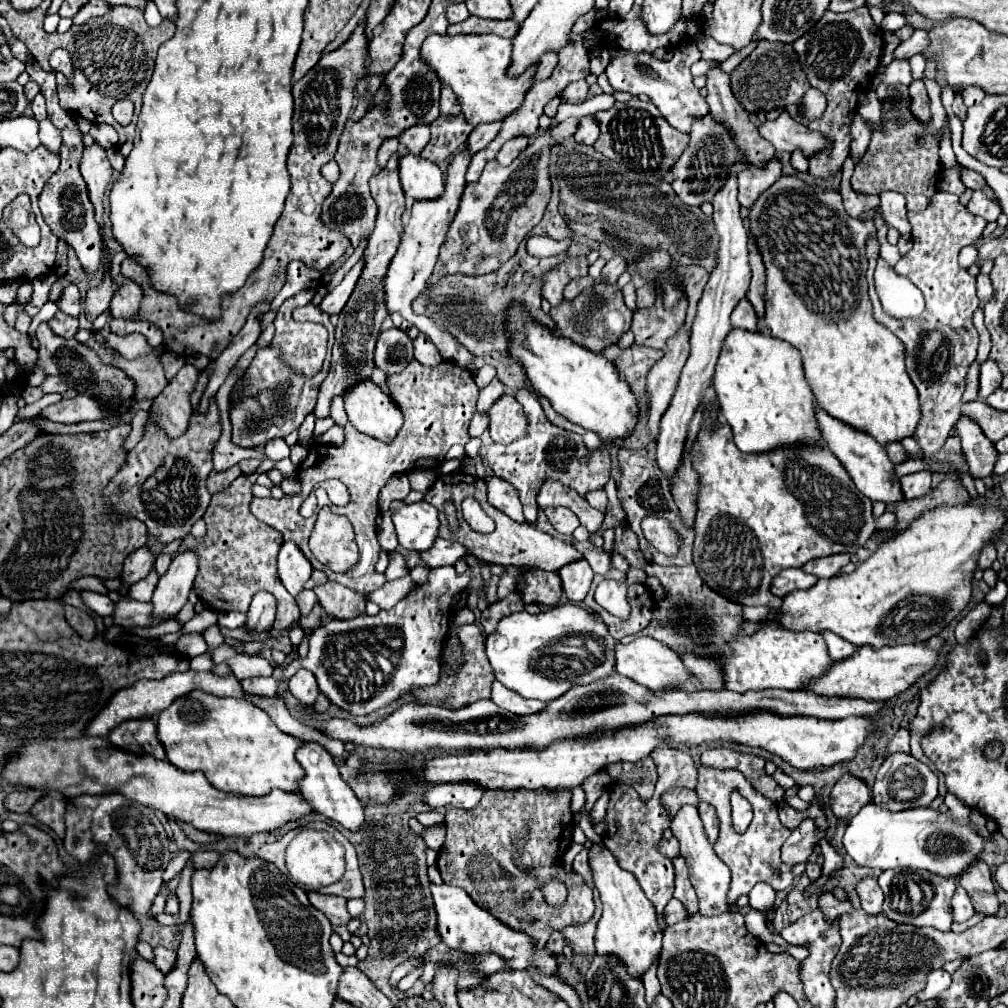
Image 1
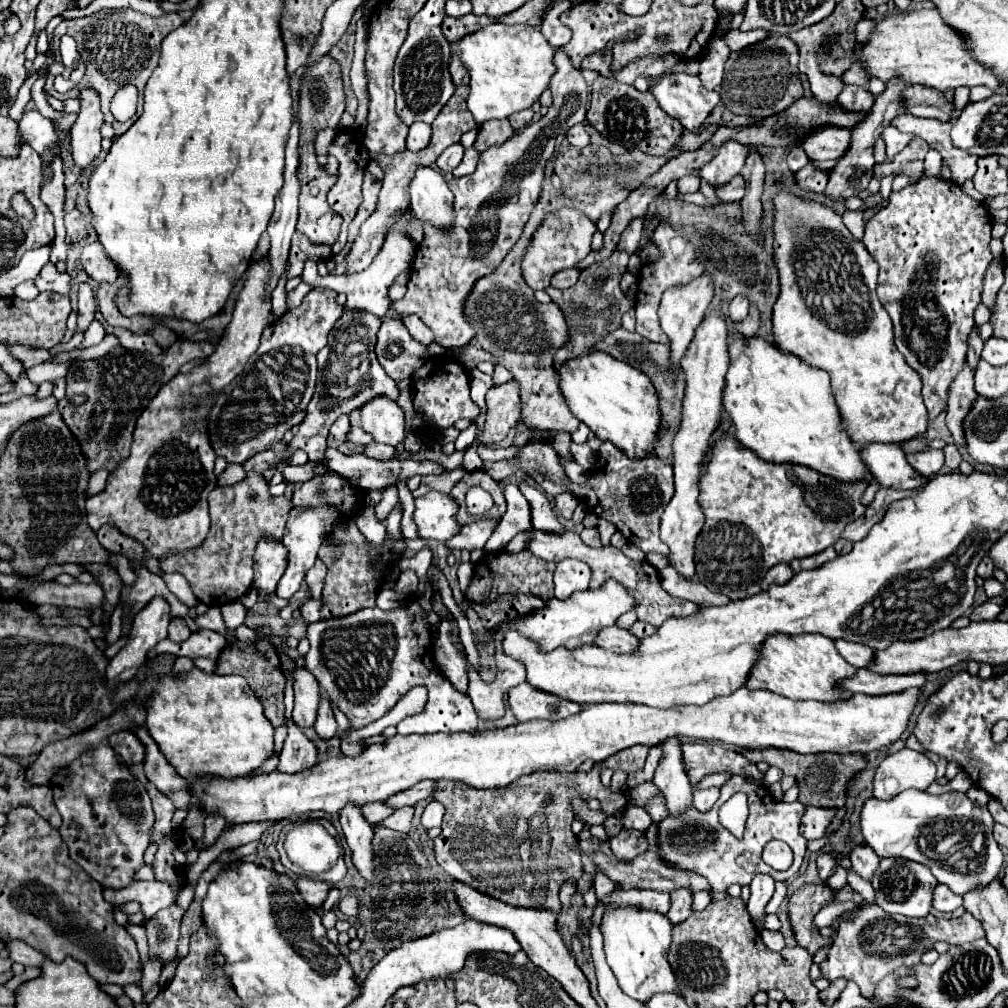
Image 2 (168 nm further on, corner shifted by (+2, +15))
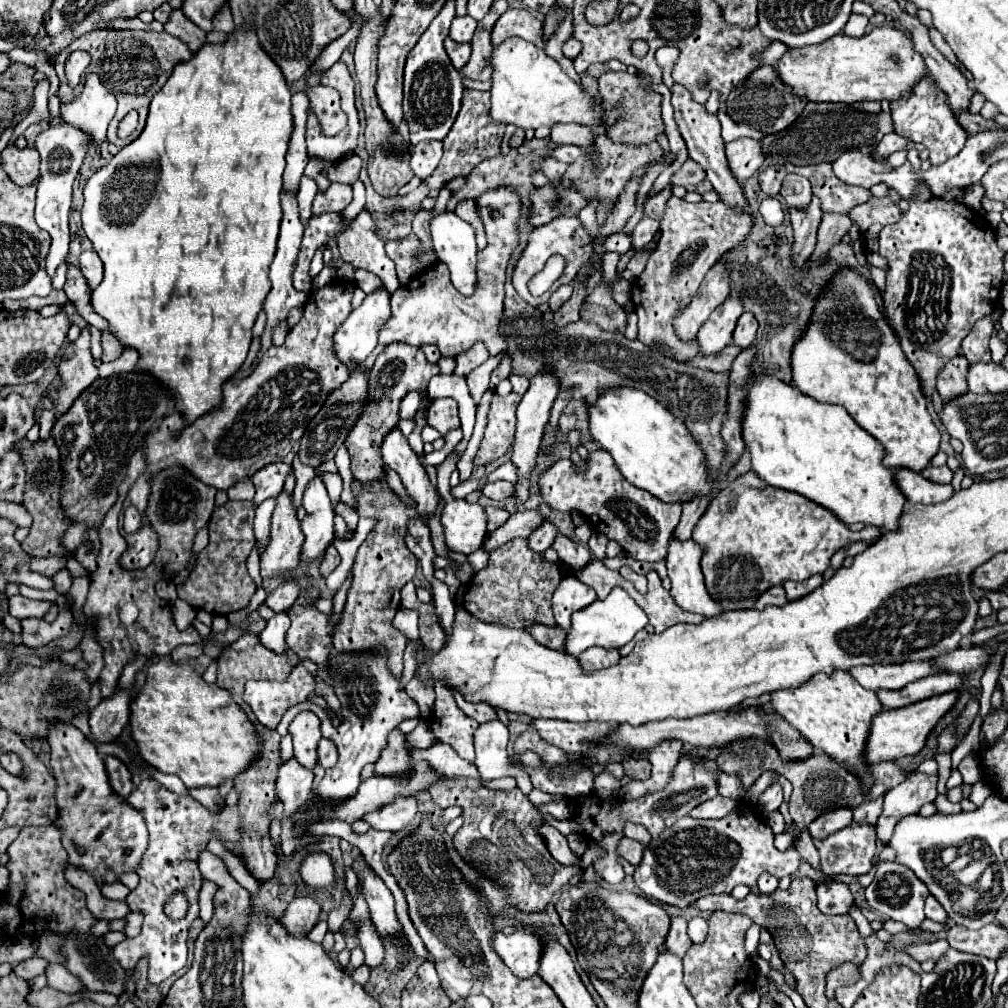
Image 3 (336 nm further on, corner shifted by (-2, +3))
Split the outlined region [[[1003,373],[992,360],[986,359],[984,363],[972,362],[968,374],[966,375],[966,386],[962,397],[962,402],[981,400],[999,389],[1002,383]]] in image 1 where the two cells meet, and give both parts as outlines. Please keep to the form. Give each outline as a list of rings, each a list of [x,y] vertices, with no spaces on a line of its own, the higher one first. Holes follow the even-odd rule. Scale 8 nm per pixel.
[[[992,358],[986,359],[984,363],[981,363],[978,400],[984,401],[985,397],[999,389],[1002,379],[1003,373],[1000,372],[1000,368],[998,368],[998,365]]]
[[[972,362],[970,365],[968,374],[966,375],[966,386],[962,397],[962,402],[967,403],[970,401],[975,401],[979,398],[979,373],[981,369],[981,364],[977,362]]]

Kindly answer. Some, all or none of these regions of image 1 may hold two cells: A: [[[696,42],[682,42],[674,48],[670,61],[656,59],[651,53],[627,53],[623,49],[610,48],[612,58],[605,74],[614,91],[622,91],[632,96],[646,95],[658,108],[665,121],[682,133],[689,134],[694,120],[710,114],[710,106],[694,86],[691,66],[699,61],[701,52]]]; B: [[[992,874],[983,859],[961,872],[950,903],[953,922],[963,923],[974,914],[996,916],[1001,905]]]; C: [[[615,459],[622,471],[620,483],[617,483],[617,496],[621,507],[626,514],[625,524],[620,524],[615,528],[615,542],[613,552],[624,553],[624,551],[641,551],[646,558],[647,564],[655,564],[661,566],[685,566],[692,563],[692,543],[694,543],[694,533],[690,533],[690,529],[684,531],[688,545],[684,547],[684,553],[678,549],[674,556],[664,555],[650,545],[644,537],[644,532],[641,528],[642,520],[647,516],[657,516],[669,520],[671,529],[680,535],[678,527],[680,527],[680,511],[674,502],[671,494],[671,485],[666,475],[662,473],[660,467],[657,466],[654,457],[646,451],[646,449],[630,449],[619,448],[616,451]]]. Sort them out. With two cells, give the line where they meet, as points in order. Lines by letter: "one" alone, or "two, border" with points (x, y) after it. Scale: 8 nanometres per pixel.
A: one
B: two, border (958, 882), (967, 892), (975, 913)
C: two, border (626, 523), (636, 535), (640, 550)

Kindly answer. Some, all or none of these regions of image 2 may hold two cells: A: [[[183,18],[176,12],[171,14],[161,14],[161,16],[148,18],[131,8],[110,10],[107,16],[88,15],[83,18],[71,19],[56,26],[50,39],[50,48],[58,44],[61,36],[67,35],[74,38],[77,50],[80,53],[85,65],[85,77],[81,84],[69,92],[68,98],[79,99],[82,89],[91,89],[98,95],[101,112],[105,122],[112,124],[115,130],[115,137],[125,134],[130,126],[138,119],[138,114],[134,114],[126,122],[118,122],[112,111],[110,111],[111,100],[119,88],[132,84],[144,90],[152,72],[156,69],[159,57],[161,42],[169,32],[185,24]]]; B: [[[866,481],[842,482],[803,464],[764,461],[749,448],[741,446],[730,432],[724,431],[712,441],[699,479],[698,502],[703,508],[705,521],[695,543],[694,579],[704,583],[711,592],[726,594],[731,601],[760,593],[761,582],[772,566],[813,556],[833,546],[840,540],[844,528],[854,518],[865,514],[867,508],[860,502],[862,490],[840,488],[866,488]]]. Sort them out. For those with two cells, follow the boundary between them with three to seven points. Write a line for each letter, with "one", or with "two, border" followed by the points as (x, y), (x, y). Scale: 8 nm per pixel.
A: one
B: one

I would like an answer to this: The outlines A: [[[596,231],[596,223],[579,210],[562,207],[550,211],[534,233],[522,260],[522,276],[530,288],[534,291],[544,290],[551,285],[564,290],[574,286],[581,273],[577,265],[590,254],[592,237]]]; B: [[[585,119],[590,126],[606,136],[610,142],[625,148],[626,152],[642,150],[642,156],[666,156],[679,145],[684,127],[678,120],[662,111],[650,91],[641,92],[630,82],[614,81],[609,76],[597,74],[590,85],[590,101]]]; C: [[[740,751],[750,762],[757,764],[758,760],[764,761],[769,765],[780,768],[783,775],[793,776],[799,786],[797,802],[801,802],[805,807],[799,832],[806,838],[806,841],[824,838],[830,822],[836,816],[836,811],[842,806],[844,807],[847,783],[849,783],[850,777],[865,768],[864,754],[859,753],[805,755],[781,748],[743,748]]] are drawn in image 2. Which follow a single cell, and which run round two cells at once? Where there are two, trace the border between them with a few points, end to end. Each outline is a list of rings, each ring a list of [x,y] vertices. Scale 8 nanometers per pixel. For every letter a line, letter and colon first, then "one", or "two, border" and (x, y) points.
A: two, border (576, 267), (560, 269), (550, 279), (551, 284)
B: one
C: two, border (805, 807), (808, 805), (831, 807), (835, 811)

